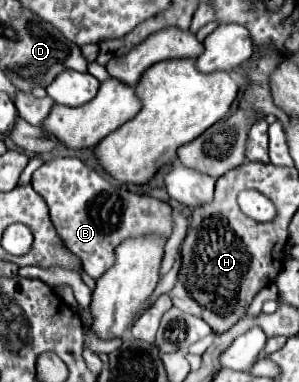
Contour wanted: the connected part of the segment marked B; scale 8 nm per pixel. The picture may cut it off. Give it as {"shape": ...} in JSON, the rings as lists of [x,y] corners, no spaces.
{"shape":[[[53,158],[33,172],[33,188],[49,206],[53,226],[63,244],[83,262],[91,278],[99,278],[113,266],[113,250],[125,238],[143,234],[171,234],[171,206],[149,196],[139,196],[105,180],[79,158]]]}

